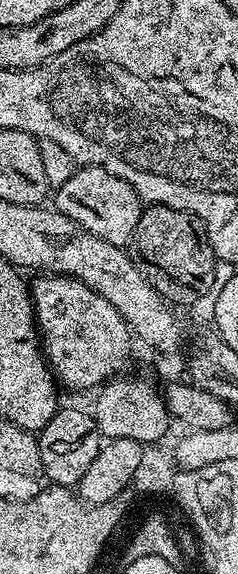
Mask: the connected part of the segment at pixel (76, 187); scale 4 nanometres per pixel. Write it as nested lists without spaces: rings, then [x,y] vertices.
[[[96,165],[76,168],[75,173],[69,175],[69,179],[65,179],[59,189],[54,190],[53,199],[54,196],[53,205],[58,212],[73,219],[85,231],[124,247],[131,245],[133,231],[137,231],[137,223],[145,208],[132,185]]]

